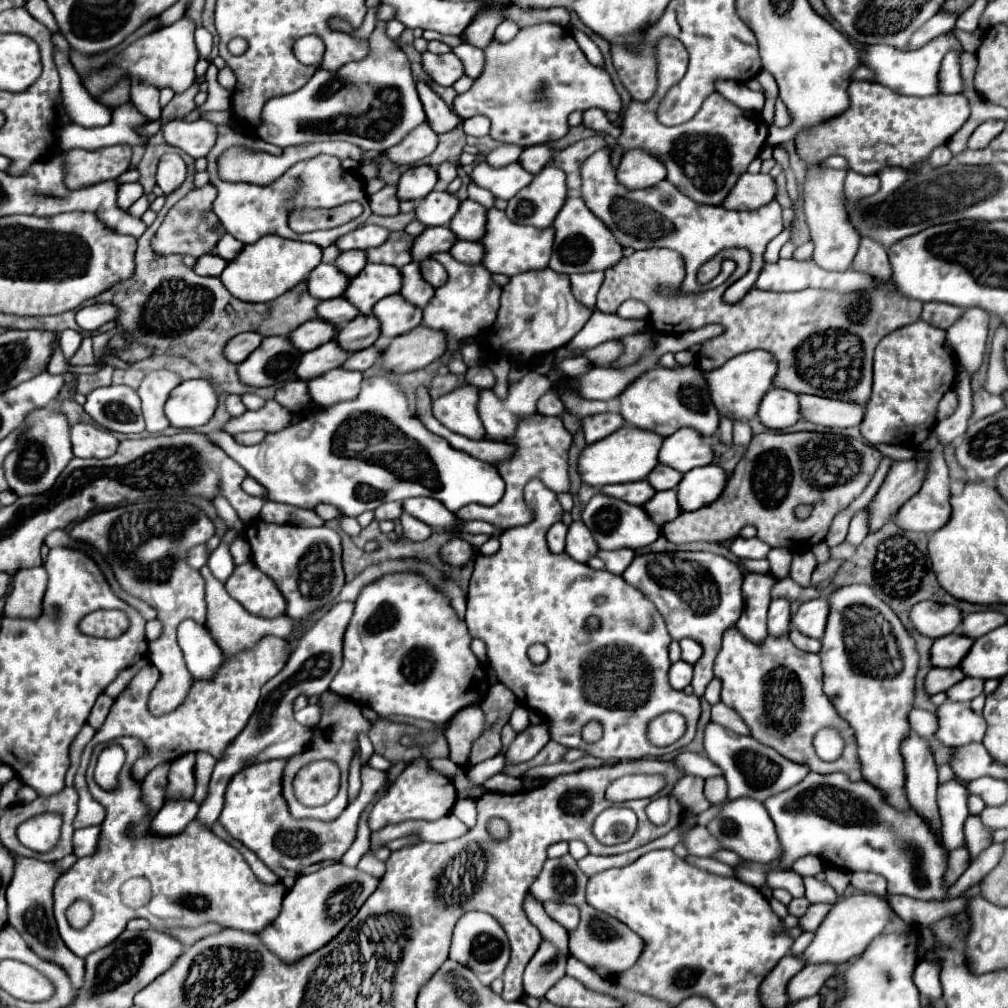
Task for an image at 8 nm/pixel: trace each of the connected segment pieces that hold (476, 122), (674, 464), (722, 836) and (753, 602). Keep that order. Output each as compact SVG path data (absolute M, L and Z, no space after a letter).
M476 115L476 117L470 117L470 119L466 119L462 127L464 127L466 135L484 137L484 135L488 135L488 133L490 133L490 120L488 117L480 117L480 115Z
M684 427L664 439L658 453L658 461L680 473L686 473L694 467L710 465L712 449L700 433Z
M724 777L706 779L704 789L706 789L706 799L710 801L710 805L720 807L720 813L706 825L710 829L710 833L716 837L716 841L720 841L720 845L724 849L738 853L744 861L756 861L756 863L774 861L776 855L780 853L780 843L776 837L774 823L772 823L768 811L764 809L764 805L756 799L750 799L750 797L740 797L740 799L728 801Z
M746 573L742 583L742 595L744 595L744 613L736 621L736 629L750 639L752 643L762 643L766 639L766 613L770 605L770 591L774 587L776 579L772 575L760 575L760 573Z

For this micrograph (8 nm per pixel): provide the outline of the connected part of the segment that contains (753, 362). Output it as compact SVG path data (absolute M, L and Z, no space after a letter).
M750 351L744 355L736 355L718 369L706 371L704 381L708 385L712 403L716 405L720 417L726 417L730 421L740 421L740 419L752 419L756 415L760 399L772 387L774 373L776 373L776 359L770 353Z

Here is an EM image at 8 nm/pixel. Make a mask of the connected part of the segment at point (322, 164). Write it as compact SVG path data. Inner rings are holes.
M216 125L216 145L212 147L212 153L206 155L208 159L208 175L210 175L210 183L216 187L218 195L214 199L214 213L220 219L220 223L224 225L226 233L230 233L232 237L236 237L242 243L256 243L260 237L268 235L268 233L276 233L284 239L296 239L296 241L308 241L314 245L320 245L322 249L332 245L336 239L340 239L344 233L350 233L352 229L364 225L364 221L370 217L370 207L368 207L368 195L364 193L364 179L354 171L346 171L340 163L338 157L332 155L320 155L320 157L312 157L308 161L298 161L296 165L292 165L282 177L278 177L274 183L260 187L260 185L250 185L250 183L226 183L220 181L218 173L216 173L216 161L218 155L234 145L242 145L242 147L250 147L256 151L266 151L270 155L282 155L282 149L276 145L270 145L266 141L260 141L258 137L250 137L244 133L236 133L232 127L228 125ZM348 201L358 201L364 207L364 213L360 217L356 217L354 221L340 225L336 229L328 229L328 231L314 231L314 233L304 233L298 235L288 227L288 215L294 209L318 209L318 207L336 207Z

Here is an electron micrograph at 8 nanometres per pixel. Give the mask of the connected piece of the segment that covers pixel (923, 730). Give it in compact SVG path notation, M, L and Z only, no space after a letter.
M912 709L910 715L908 715L908 723L912 727L912 731L920 737L924 737L929 742L930 747L935 750L940 747L940 741L934 737L934 727L936 727L936 717L934 713L928 713L928 711L922 711L922 709Z

